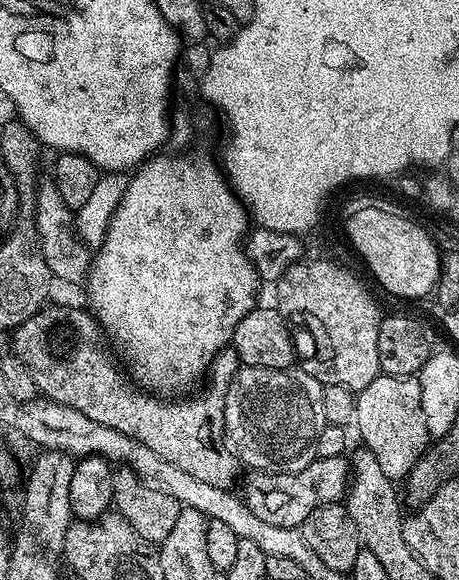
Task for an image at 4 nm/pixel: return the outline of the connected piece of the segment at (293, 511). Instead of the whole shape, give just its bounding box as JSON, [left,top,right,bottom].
[241,456,349,528]

